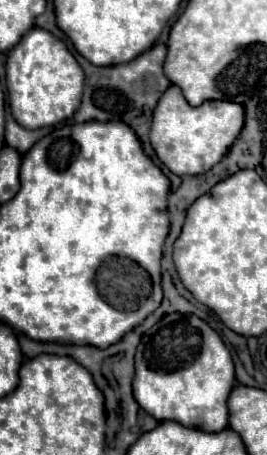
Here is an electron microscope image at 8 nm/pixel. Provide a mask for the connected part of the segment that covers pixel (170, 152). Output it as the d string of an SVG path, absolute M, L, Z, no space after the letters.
M171 85L157 103L157 109L153 111L153 123L151 123L151 145L161 159L165 167L169 167L177 175L201 175L207 173L215 163L223 159L223 155L229 151L231 143L237 139L239 131L243 129L243 107L233 101L205 101L205 105L193 107L187 103L187 99L181 95L181 89L177 85Z

